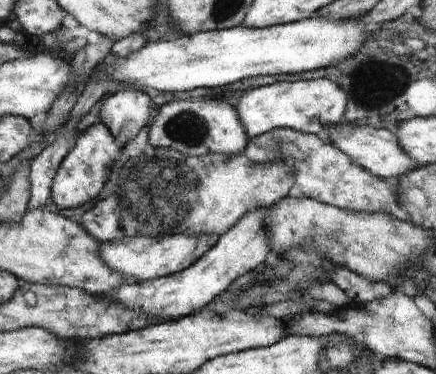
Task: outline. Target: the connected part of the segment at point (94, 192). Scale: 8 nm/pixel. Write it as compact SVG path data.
M101 122L94 123L76 137L76 144L69 151L56 171L52 181L52 201L59 209L76 208L94 201L106 183L112 166L120 158L120 147L112 131Z

